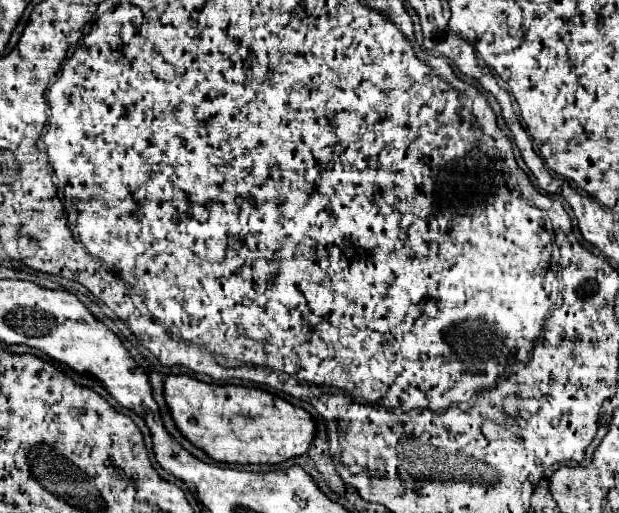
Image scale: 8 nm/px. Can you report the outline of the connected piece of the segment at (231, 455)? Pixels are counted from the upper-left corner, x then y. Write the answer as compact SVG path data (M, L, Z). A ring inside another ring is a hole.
M168 376L164 382L164 398L170 406L172 418L178 430L198 448L202 448L212 460L228 462L228 464L280 464L288 458L302 456L314 436L316 436L316 422L314 418L302 410L292 406L290 402L282 400L260 388L248 386L218 386L218 384L204 384L190 376Z

